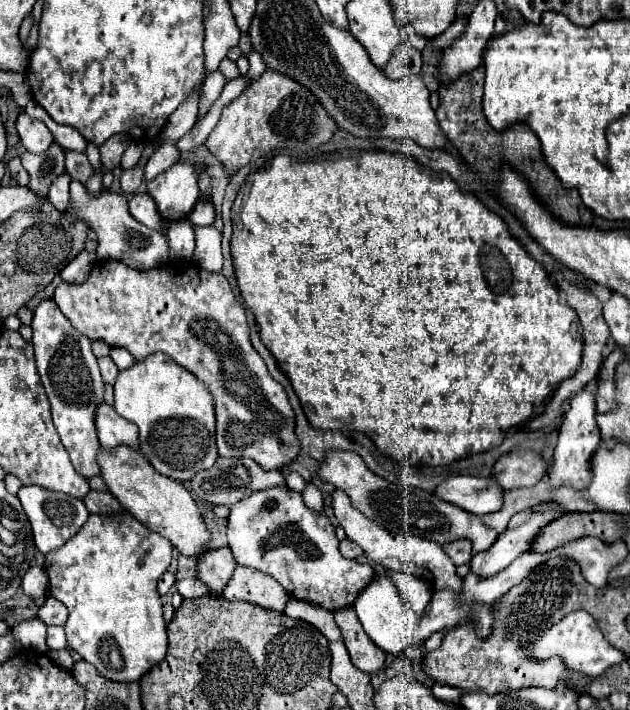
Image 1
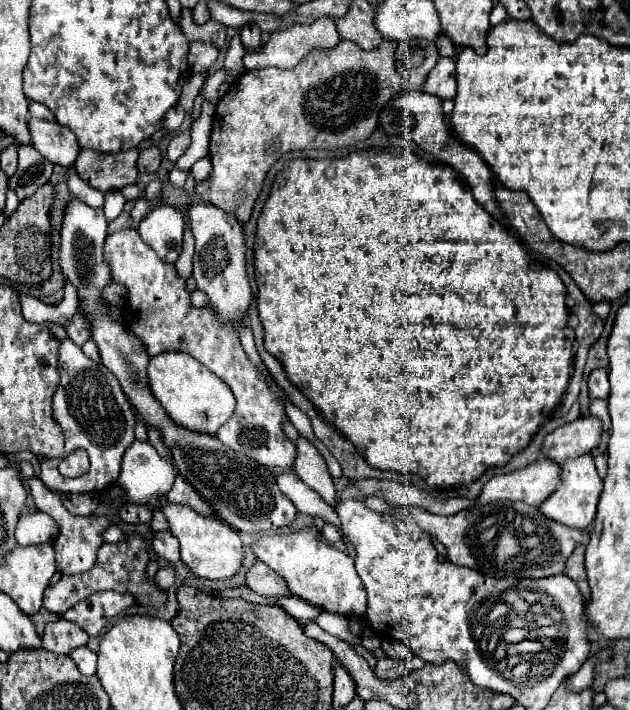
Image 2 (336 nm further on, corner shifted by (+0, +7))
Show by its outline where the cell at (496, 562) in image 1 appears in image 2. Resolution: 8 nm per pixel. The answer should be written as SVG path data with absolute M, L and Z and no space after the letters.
M582 454L576 460L568 460L562 464L562 474L560 474L560 484L558 488L540 504L540 512L554 520L560 522L564 526L570 528L586 528L586 524L590 524L594 520L596 514L596 504L602 492L602 478L596 472L596 464L594 464L594 456L592 454Z

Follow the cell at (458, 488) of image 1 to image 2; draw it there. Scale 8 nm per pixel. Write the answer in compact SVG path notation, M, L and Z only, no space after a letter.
M540 458L534 464L490 478L478 494L478 504L490 504L498 500L522 500L538 506L550 492L554 492L560 476L560 466Z

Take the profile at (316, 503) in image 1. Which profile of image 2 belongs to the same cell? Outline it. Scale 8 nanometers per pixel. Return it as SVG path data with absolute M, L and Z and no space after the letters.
M324 522L324 528L322 528L322 538L324 538L326 542L330 542L330 544L340 544L342 534L340 534L338 526L334 526L334 524L330 524L330 522Z

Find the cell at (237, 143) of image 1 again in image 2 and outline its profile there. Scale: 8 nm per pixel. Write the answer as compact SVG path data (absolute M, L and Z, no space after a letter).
M340 40L334 48L310 52L290 70L270 66L240 74L216 104L210 136L212 172L204 182L196 184L196 194L204 202L232 212L244 224L252 214L254 200L260 194L266 172L282 154L306 148L334 150L368 138L378 124L380 110L404 88L396 72L396 48L398 42L394 40L382 40L378 48L372 50L360 50L354 42Z

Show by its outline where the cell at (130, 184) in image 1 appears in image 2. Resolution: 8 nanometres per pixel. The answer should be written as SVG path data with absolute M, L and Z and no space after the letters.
M156 146L152 148L146 148L140 152L140 158L138 158L138 172L156 172L158 166L160 166L160 160L162 160L162 154Z

